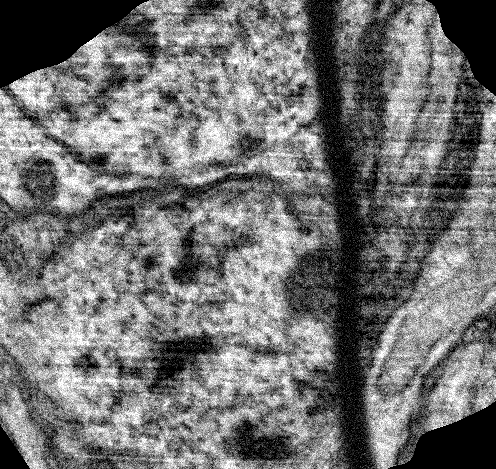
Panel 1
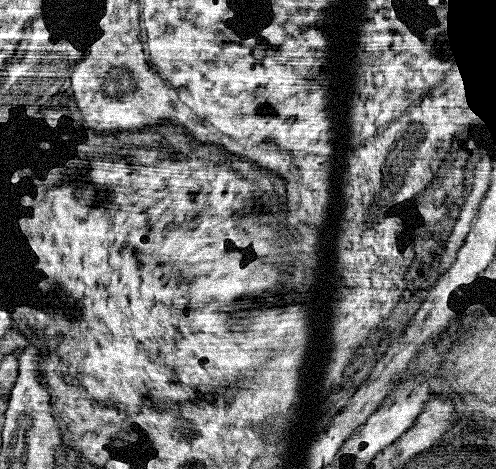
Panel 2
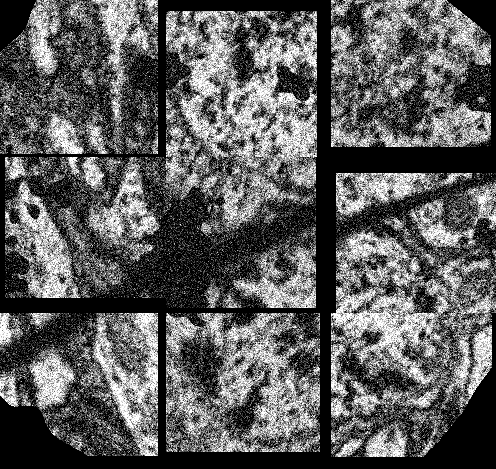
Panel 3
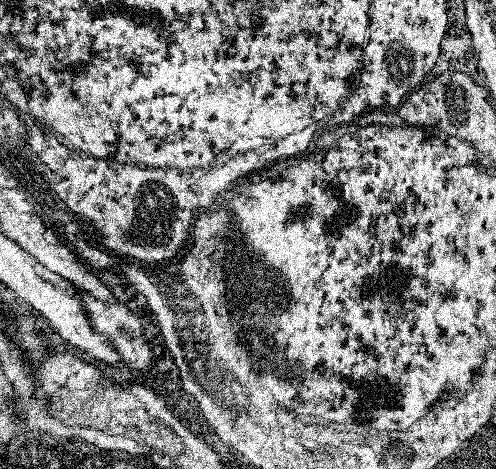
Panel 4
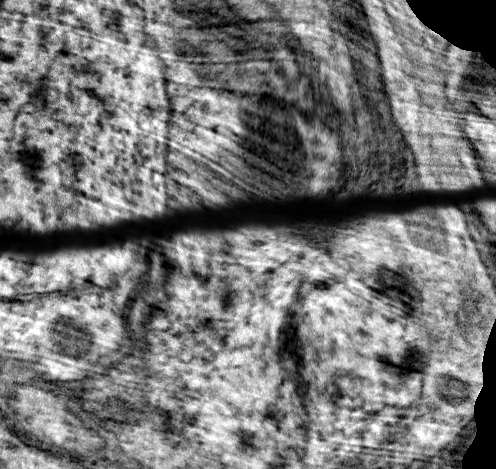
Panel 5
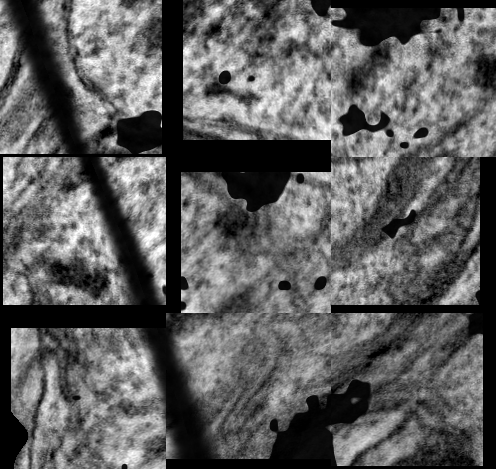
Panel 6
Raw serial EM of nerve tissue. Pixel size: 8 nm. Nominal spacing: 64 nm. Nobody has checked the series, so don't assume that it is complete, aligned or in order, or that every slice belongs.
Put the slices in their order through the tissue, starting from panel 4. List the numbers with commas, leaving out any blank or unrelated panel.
4, 1, 5, 3, 6, 2

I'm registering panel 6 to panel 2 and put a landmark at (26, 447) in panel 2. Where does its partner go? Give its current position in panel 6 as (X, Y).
(54, 466)

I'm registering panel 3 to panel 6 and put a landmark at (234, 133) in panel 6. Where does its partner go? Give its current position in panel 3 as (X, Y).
(299, 198)

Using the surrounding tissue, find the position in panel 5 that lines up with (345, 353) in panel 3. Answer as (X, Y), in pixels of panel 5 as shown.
(298, 407)

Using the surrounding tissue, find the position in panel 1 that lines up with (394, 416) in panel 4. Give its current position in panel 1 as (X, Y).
(254, 468)

